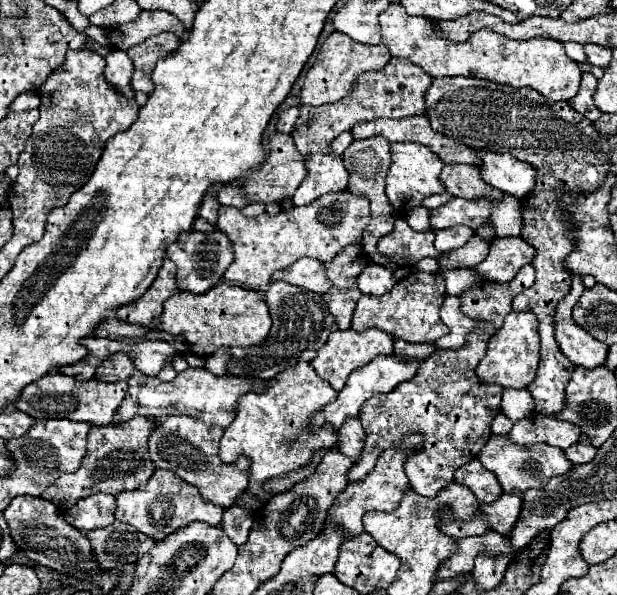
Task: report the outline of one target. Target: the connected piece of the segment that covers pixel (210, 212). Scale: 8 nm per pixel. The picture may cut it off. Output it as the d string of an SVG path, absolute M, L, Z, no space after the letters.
M208 189L206 191L206 195L204 195L204 199L202 199L202 205L200 205L200 215L208 221L208 223L216 223L216 211L220 209L220 203L216 201L216 197L214 197L214 193L212 193L212 189Z

